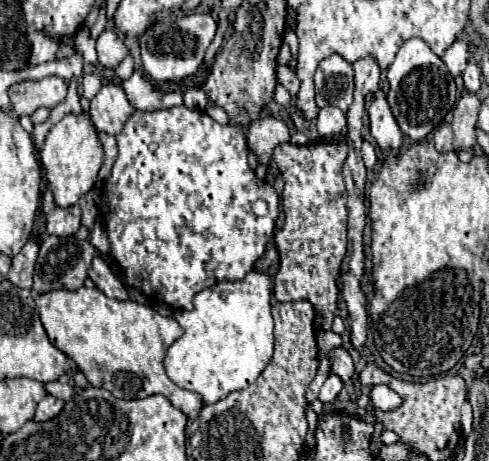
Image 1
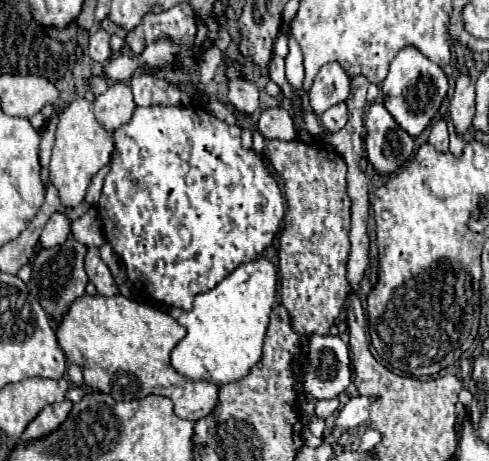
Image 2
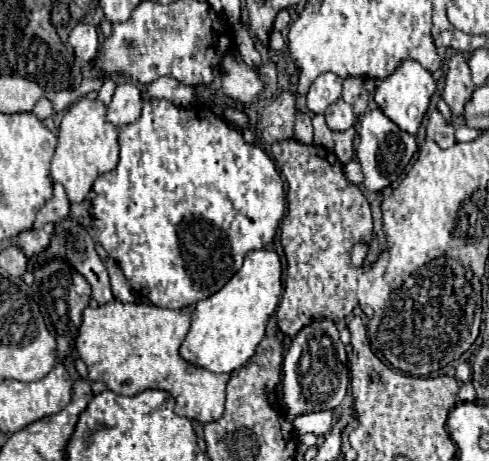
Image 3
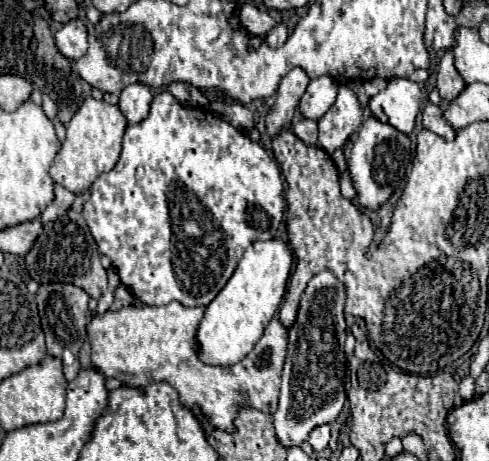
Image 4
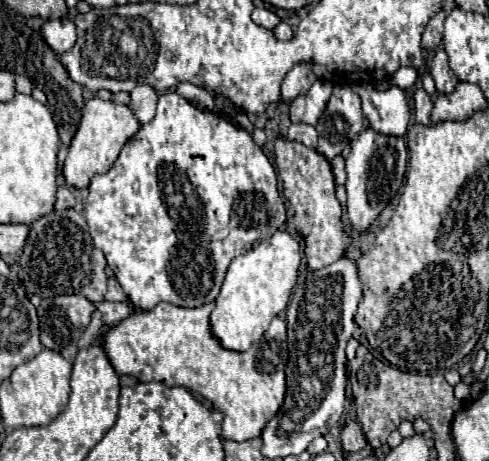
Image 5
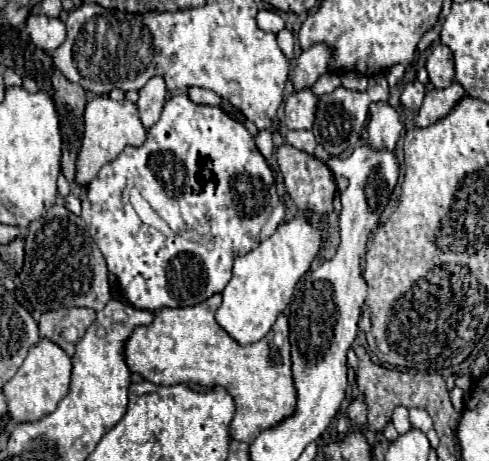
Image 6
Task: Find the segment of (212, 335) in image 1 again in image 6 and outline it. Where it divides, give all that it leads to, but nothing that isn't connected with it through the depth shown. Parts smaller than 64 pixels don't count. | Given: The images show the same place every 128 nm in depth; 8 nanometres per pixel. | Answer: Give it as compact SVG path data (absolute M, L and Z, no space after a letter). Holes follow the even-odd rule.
M304 216L292 218L292 220L284 222L284 224L280 224L278 230L276 230L270 238L266 238L264 242L258 244L258 248L254 248L254 250L250 250L248 254L238 256L238 258L234 260L232 280L228 282L228 286L226 286L224 292L222 292L222 306L220 306L218 312L216 312L216 322L218 322L236 342L240 342L240 344L244 344L244 346L262 340L262 338L270 332L270 328L274 326L278 314L284 312L286 306L290 304L290 298L292 298L292 294L294 294L294 288L296 288L298 280L308 272L308 268L310 268L310 264L314 262L314 258L318 256L322 244L324 244L324 230L322 230L318 224L314 224L314 222L310 222L308 218L304 218Z

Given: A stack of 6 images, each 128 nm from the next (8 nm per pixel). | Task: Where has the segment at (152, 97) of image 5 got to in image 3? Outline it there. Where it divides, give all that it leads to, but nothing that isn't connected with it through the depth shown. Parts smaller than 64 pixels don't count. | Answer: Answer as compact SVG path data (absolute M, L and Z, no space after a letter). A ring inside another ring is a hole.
M132 82L118 84L112 102L108 106L108 120L116 126L126 126L136 122L140 118L142 102L144 102L142 92L138 90L136 84Z

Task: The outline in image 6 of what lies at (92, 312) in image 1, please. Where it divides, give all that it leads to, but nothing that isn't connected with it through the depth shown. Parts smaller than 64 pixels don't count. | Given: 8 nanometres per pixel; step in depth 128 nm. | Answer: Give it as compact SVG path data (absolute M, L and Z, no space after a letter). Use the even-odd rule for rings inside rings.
M214 294L208 300L190 306L190 308L162 308L156 312L156 318L150 326L140 326L126 340L124 352L126 362L132 372L142 374L146 380L154 384L184 384L194 382L200 386L224 386L236 404L236 416L230 424L230 434L234 440L250 444L260 430L272 428L272 424L280 424L284 416L292 416L296 412L296 388L292 388L292 358L288 344L288 318L284 314L278 316L272 330L258 342L242 346L238 344L224 328L216 322L214 312L220 308L222 296Z

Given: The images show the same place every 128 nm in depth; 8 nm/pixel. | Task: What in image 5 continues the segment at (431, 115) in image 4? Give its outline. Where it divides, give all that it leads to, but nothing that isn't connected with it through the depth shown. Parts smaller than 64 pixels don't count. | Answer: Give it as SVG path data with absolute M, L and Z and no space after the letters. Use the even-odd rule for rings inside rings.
M418 88L418 90L414 92L412 100L414 100L414 116L416 116L416 122L430 126L430 124L432 124L432 120L430 120L432 100L430 100L430 96L426 94L426 90L424 90L424 88Z

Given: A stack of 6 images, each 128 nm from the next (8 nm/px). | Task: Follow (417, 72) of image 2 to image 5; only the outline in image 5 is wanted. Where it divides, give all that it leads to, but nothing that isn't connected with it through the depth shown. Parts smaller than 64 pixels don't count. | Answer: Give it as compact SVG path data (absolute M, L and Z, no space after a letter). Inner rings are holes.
M352 84L350 86L360 98L364 116L374 132L384 136L404 136L410 122L410 108L406 102L406 92L392 86L386 92L376 90L372 84Z

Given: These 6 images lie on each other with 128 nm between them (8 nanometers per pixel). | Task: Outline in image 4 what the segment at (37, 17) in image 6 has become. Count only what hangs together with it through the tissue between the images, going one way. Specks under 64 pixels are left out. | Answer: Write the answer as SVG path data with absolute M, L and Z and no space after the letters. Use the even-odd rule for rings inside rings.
M80 18L70 20L60 30L56 30L54 40L56 40L56 48L60 50L60 54L64 54L68 60L82 58L86 54L86 48L88 48L84 22Z

